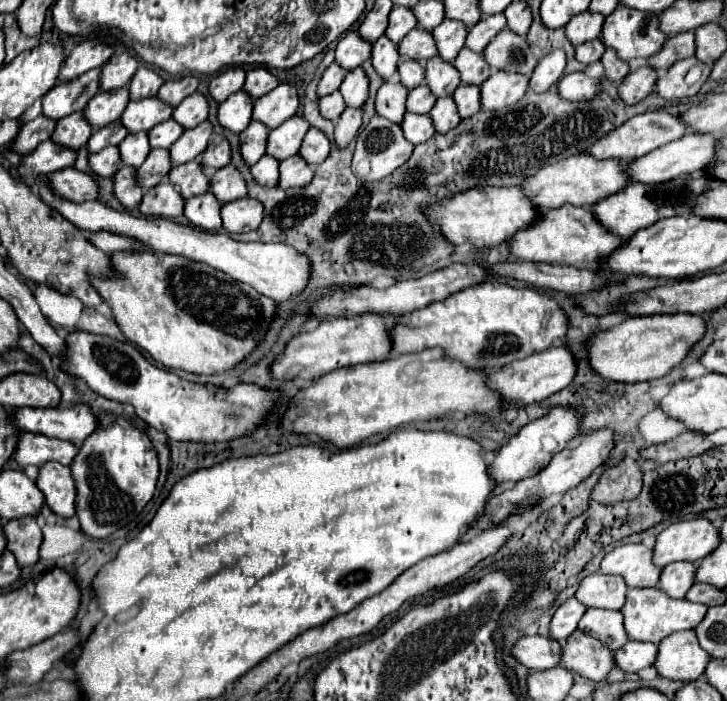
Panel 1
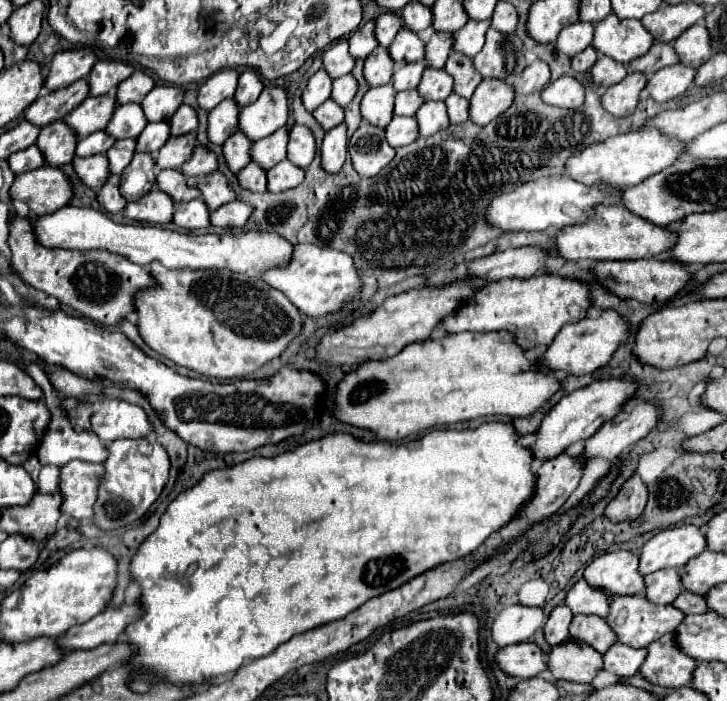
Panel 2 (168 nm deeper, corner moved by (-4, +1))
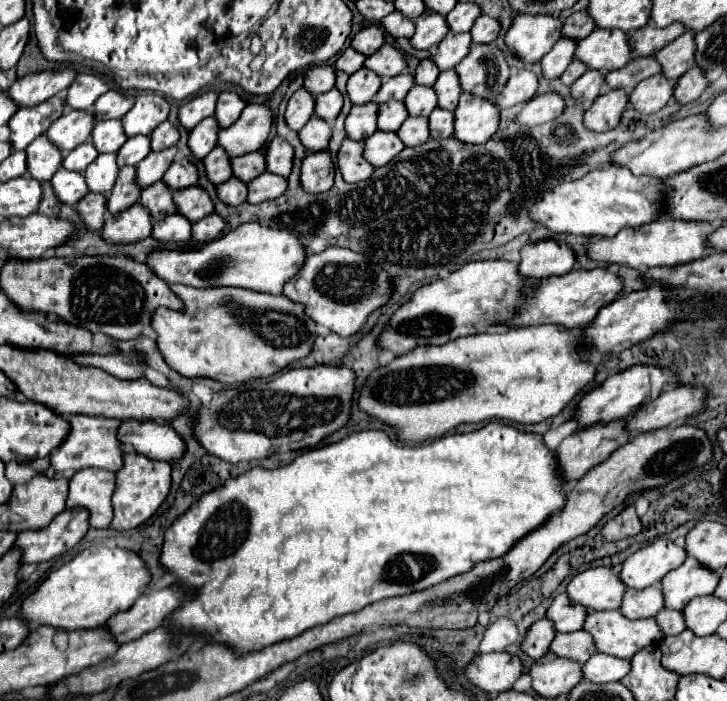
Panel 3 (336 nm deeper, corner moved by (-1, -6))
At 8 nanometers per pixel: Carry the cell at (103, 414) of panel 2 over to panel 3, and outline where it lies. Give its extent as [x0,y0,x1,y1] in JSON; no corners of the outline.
[118,420,184,460]

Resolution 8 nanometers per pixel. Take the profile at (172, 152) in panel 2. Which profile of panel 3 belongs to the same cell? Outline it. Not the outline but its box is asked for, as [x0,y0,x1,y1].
[138,146,178,186]

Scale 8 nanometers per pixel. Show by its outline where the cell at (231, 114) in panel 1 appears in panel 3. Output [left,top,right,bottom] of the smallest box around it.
[188,116,220,160]

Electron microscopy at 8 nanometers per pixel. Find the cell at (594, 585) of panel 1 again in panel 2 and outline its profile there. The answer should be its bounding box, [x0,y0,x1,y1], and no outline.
[565,579,611,617]

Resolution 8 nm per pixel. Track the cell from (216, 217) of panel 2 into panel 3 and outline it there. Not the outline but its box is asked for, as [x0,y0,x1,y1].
[192,212,228,242]

